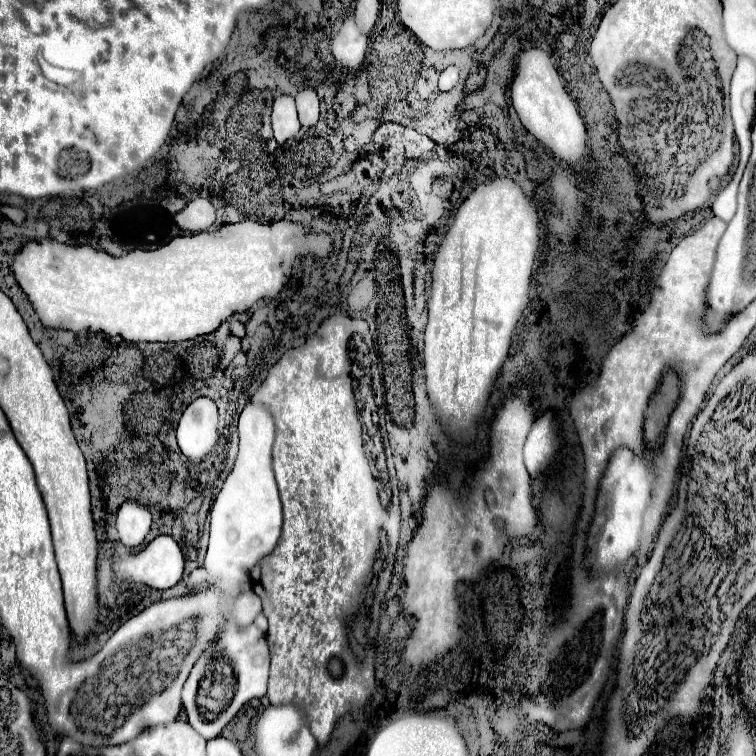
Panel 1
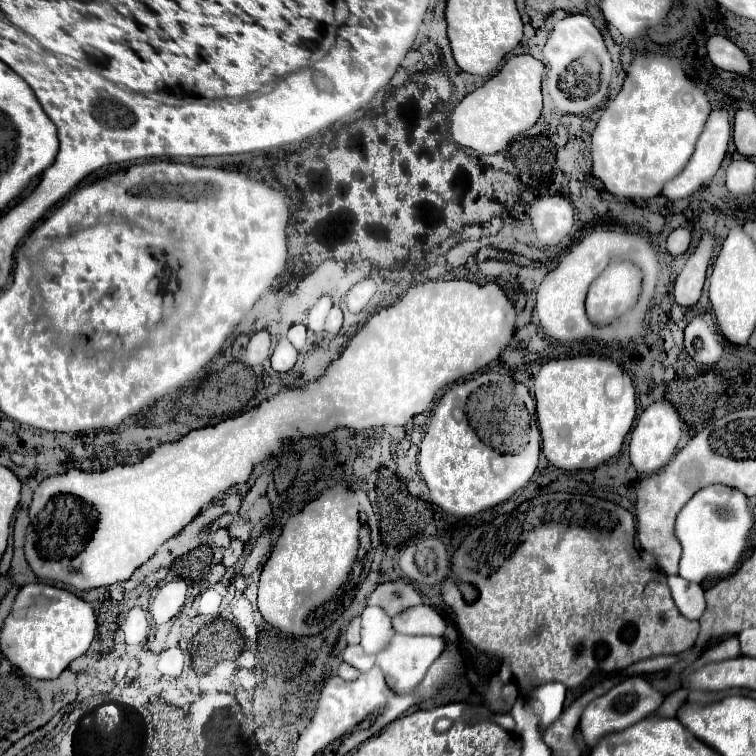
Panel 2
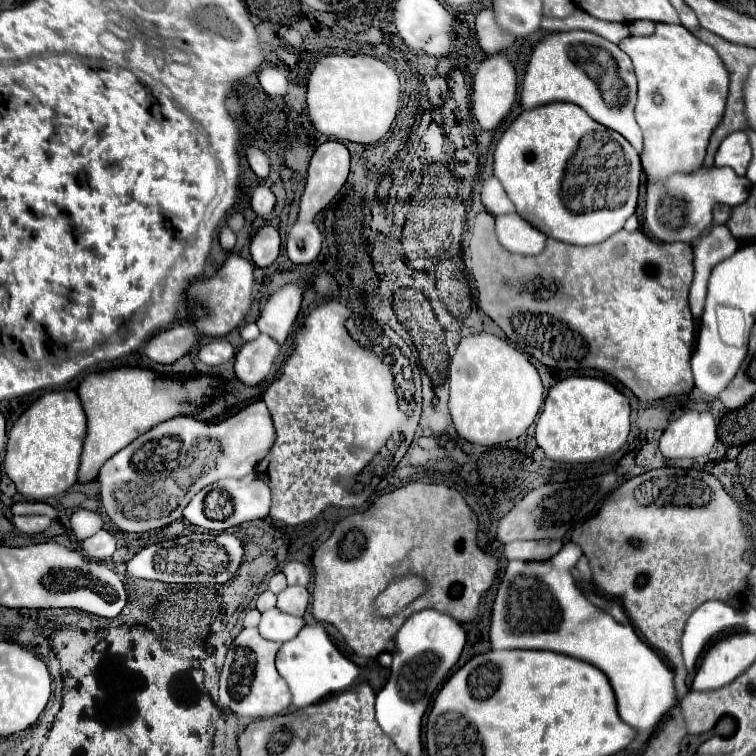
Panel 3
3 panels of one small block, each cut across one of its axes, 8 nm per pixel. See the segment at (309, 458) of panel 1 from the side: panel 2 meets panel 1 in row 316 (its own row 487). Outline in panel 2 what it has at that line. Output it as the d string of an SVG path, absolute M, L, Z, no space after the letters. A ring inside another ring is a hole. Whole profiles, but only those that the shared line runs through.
M340 484L326 488L316 500L308 502L298 514L292 514L276 544L272 546L270 558L262 568L260 574L260 586L258 586L258 608L264 620L282 632L294 634L294 636L314 636L326 630L336 618L344 614L344 610L350 606L352 594L338 592L350 576L352 564L358 556L358 532L360 532L360 520L358 520L358 502L350 488L344 488Z

